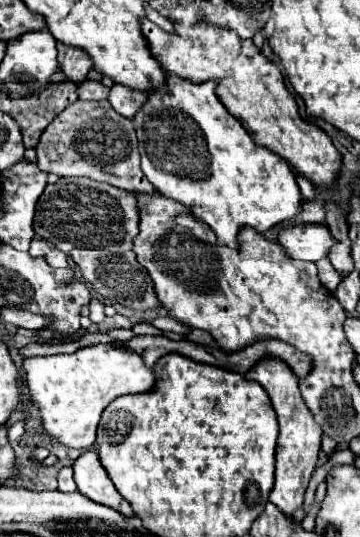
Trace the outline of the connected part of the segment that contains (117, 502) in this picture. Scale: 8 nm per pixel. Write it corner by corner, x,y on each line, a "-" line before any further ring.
84,451
74,461
74,481
78,485
78,491
94,503
118,509
118,513
126,517
134,515
132,507
122,499
122,495
116,491
114,483
106,475
104,467
100,465
96,451

